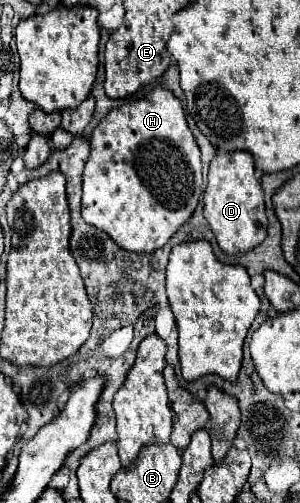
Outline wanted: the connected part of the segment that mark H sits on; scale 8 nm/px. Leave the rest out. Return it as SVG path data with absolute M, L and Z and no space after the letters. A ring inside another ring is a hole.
M159 84L147 96L131 100L131 102L125 102L119 108L113 108L97 124L97 128L93 130L89 142L91 142L91 152L89 152L85 170L83 170L83 202L81 202L81 216L83 216L83 220L87 224L93 224L95 228L107 232L125 250L131 250L131 252L155 252L155 250L163 248L167 244L167 240L179 230L179 226L183 226L189 220L189 216L193 214L193 210L195 210L195 206L199 202L199 196L201 196L201 182L203 182L201 180L201 152L199 152L199 146L195 142L193 132L187 126L187 118L185 118L185 112L183 112L183 106L181 106L179 98L175 98L171 90L167 90L165 86Z

